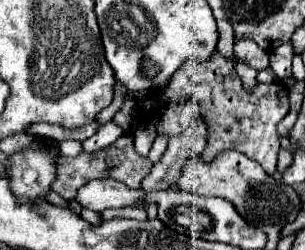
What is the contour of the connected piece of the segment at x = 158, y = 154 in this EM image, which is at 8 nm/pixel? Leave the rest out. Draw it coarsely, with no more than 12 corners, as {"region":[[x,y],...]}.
{"region":[[157,137],[147,157],[157,163],[165,149],[167,139]]}

